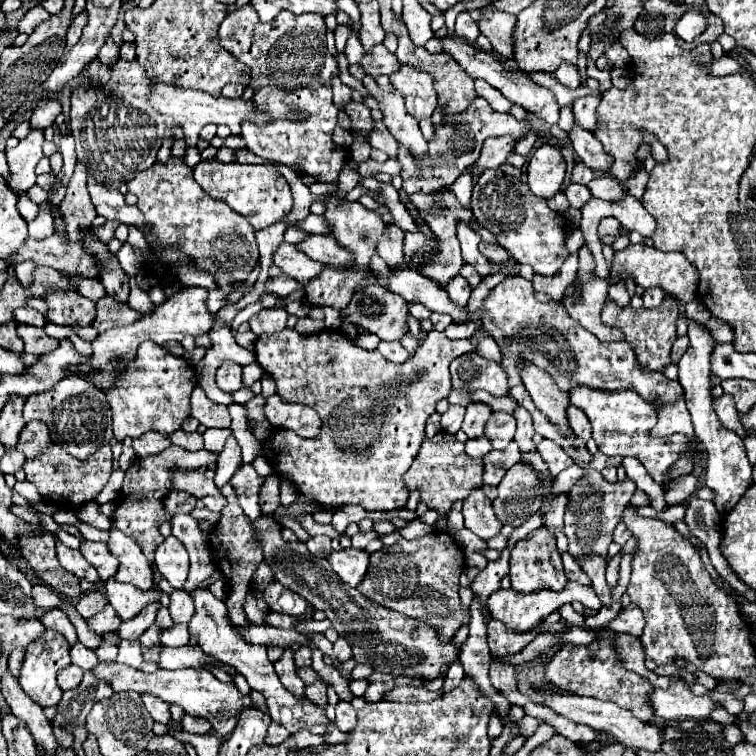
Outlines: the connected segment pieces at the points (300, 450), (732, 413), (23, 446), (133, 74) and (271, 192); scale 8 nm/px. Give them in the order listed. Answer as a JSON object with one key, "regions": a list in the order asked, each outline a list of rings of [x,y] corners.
{"regions":[[[[285,328],[267,338],[257,338],[257,362],[275,380],[277,396],[285,402],[305,404],[321,416],[321,434],[317,438],[299,438],[295,432],[283,428],[273,428],[269,432],[263,442],[263,456],[271,462],[273,472],[289,480],[299,496],[327,510],[347,504],[361,504],[365,510],[405,508],[409,494],[401,478],[425,440],[425,422],[435,412],[435,404],[451,392],[449,362],[461,354],[473,352],[475,346],[469,340],[449,340],[443,332],[433,330],[427,334],[427,340],[421,342],[419,350],[403,364],[395,364],[385,360],[379,350],[369,352],[357,346],[341,330],[325,328],[305,336]]],[[[721,394],[719,398],[715,398],[715,412],[719,414],[719,420],[723,422],[723,426],[729,426],[729,430],[735,430],[741,438],[745,437],[747,430],[739,426],[737,408],[731,394]]],[[[29,422],[19,434],[17,448],[27,458],[37,458],[41,452],[49,450],[51,446],[53,446],[53,442],[51,442],[51,438],[47,434],[47,426],[43,426],[43,422]]],[[[119,60],[111,68],[111,82],[107,84],[107,90],[87,90],[85,86],[73,90],[69,128],[77,144],[77,160],[85,164],[87,174],[105,188],[117,190],[123,182],[131,180],[133,174],[155,164],[155,154],[169,128],[181,126],[185,140],[191,144],[199,140],[199,130],[209,122],[227,124],[231,134],[239,136],[239,122],[247,116],[255,118],[255,114],[249,112],[251,100],[229,100],[223,96],[213,98],[199,90],[151,86],[139,62]]],[[[205,160],[199,162],[193,170],[197,184],[215,200],[225,202],[229,208],[245,216],[255,230],[267,228],[279,222],[283,216],[289,214],[293,206],[293,196],[287,180],[271,166],[271,164],[239,164],[239,162],[219,162],[219,160]]]]}

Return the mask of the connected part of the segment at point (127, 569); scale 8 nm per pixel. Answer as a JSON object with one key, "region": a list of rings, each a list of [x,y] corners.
{"region":[[[115,524],[109,528],[107,548],[119,560],[119,570],[115,574],[119,582],[131,582],[141,590],[151,588],[149,560],[129,536],[123,536],[123,532],[115,528]]]}

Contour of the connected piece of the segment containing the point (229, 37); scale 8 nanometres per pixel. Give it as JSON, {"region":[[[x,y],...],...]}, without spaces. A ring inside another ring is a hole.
{"region":[[[247,4],[239,10],[233,10],[225,16],[219,28],[219,40],[225,50],[229,50],[237,60],[251,68],[249,86],[253,88],[253,106],[255,112],[269,116],[271,120],[265,126],[259,126],[251,120],[241,122],[241,138],[245,140],[247,148],[265,160],[275,160],[313,176],[317,182],[337,184],[339,172],[343,170],[345,162],[349,160],[349,150],[345,146],[337,146],[333,142],[333,130],[337,126],[339,110],[333,104],[331,96],[331,80],[339,76],[337,58],[327,50],[325,42],[325,22],[319,14],[291,14],[287,10],[279,12],[273,22],[263,24],[255,14],[253,6]],[[291,114],[299,114],[299,120],[289,118]]]}

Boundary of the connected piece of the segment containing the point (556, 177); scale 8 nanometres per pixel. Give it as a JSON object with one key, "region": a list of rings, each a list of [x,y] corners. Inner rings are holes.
{"region":[[[543,144],[539,146],[529,162],[527,162],[527,176],[529,176],[529,188],[539,198],[551,198],[561,190],[561,182],[565,178],[565,158],[563,154]]]}

